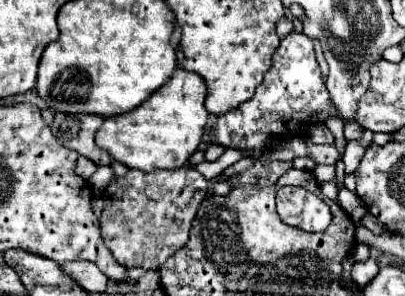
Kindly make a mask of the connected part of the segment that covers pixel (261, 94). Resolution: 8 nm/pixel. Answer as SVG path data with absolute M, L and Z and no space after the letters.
M291 31L273 55L273 65L257 87L255 95L241 103L237 109L229 111L225 117L217 117L211 127L211 143L223 145L225 149L245 151L247 157L259 159L269 151L267 141L277 141L285 137L299 137L299 127L311 127L325 123L329 117L339 117L331 103L331 95L323 83L311 39L305 35L297 37L297 31Z

